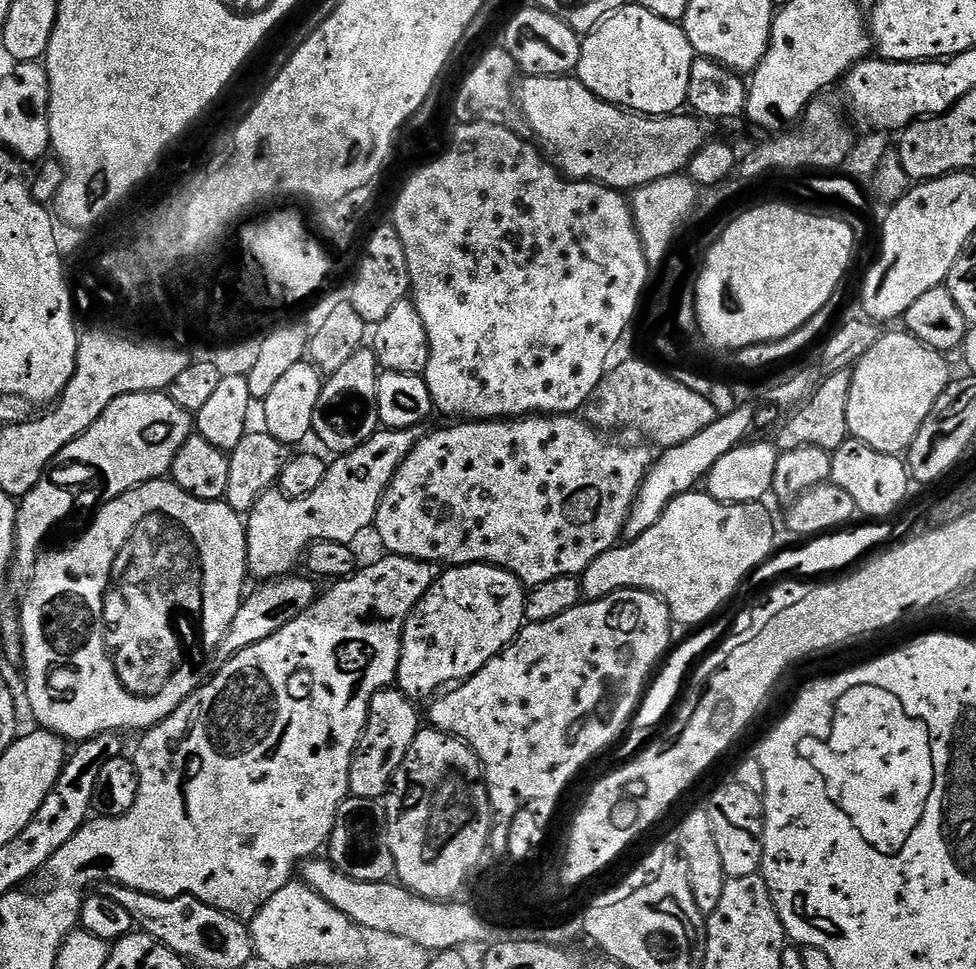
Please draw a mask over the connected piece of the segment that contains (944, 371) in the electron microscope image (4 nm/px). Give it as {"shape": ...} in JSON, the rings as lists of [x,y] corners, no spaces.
{"shape":[[[906,330],[899,331],[885,331],[880,340],[874,342],[874,346],[870,346],[870,350],[866,350],[866,354],[851,369],[850,406],[846,406],[849,437],[866,442],[866,446],[874,450],[895,456],[907,453],[918,430],[922,428],[922,422],[926,422],[930,410],[934,410],[934,402],[942,398],[950,383],[948,364],[944,361],[947,360],[945,353],[935,352]]]}

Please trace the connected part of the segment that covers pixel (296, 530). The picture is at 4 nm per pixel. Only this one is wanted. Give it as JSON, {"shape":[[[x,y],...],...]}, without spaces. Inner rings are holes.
{"shape":[[[420,428],[377,430],[362,446],[337,455],[329,463],[322,486],[302,500],[294,500],[279,490],[262,493],[246,516],[249,573],[260,582],[287,577],[314,542],[325,540],[351,545],[355,536],[362,535],[367,528],[369,531],[375,525],[384,491],[421,435]]]}

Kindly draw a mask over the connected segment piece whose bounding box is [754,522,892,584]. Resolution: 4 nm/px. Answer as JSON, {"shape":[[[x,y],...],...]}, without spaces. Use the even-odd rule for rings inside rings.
{"shape":[[[864,522],[861,528],[855,528],[836,530],[831,534],[821,534],[801,543],[804,544],[801,548],[792,548],[789,552],[777,551],[775,555],[760,565],[754,580],[760,584],[768,584],[771,580],[778,579],[779,576],[785,576],[788,580],[796,580],[792,582],[808,582],[813,578],[832,578],[837,574],[844,574],[855,569],[865,559],[864,552],[871,553],[881,546],[887,545],[889,543],[887,540],[892,536],[892,528],[888,522]],[[871,548],[876,549],[871,550]],[[811,576],[816,577],[811,578]]]}

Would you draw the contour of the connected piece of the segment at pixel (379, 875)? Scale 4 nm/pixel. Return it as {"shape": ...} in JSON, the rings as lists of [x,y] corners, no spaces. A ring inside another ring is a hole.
{"shape":[[[349,795],[348,799],[340,803],[332,838],[326,845],[326,852],[329,852],[327,855],[332,865],[350,878],[362,882],[392,880],[396,863],[394,854],[390,854],[388,813],[385,805],[379,800],[367,800]]]}

